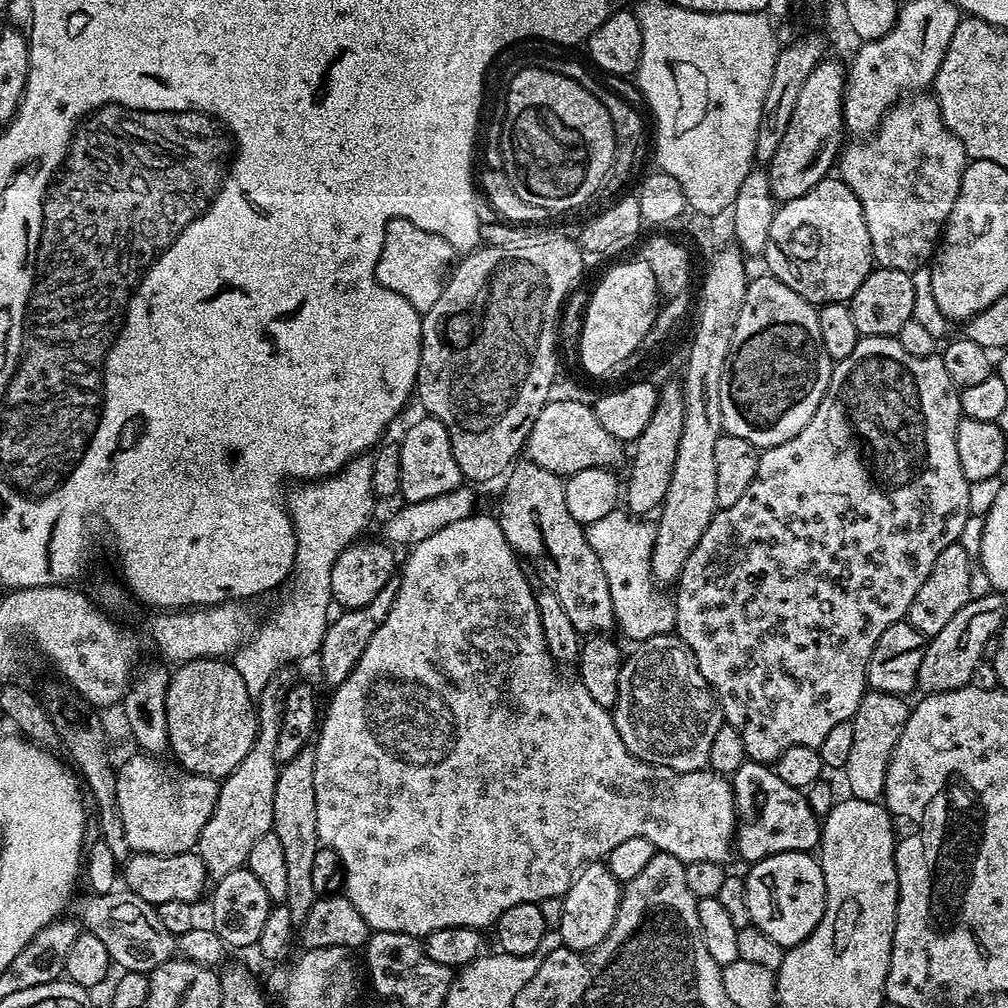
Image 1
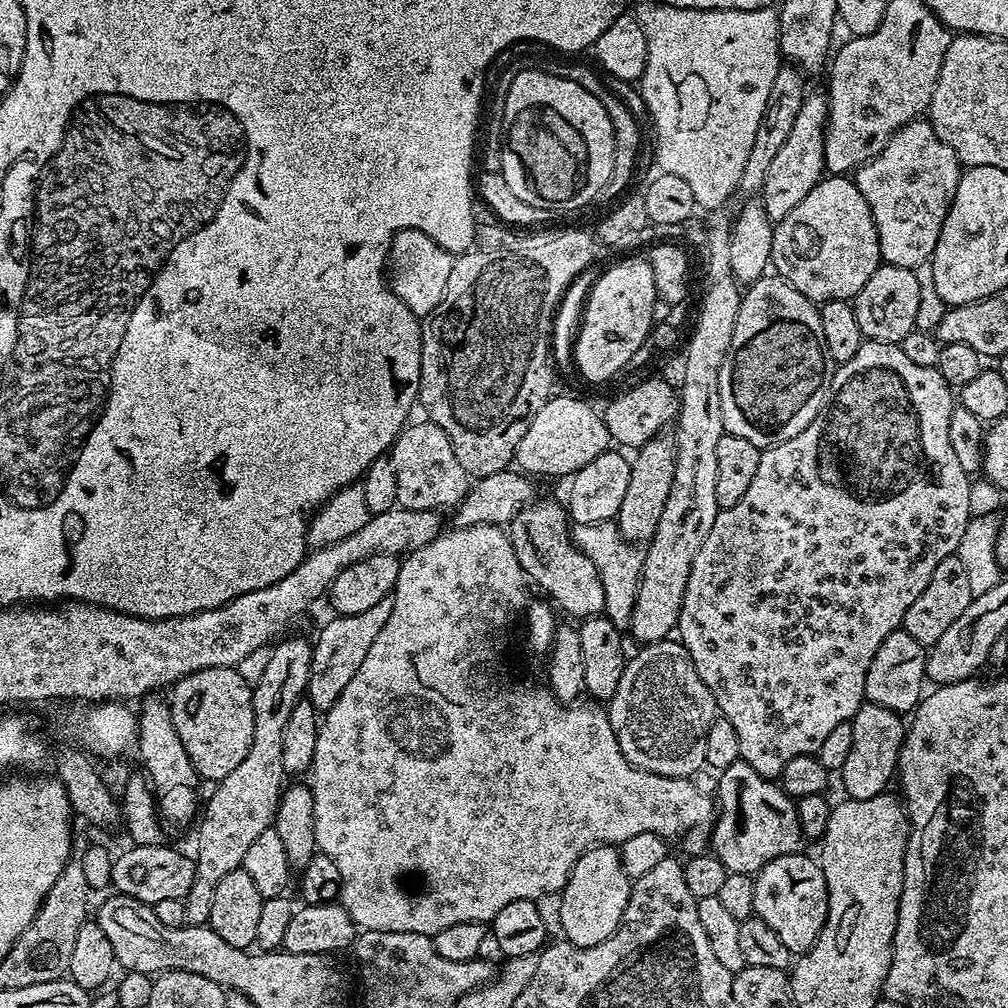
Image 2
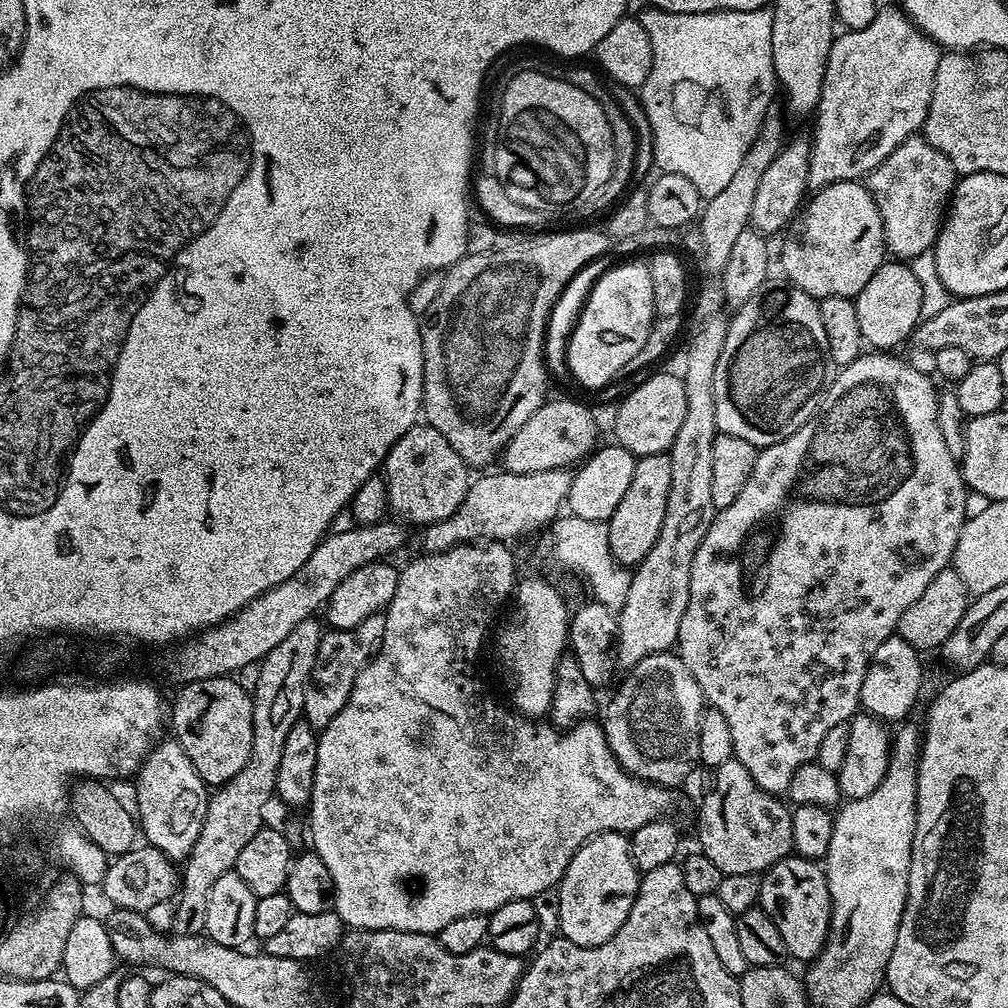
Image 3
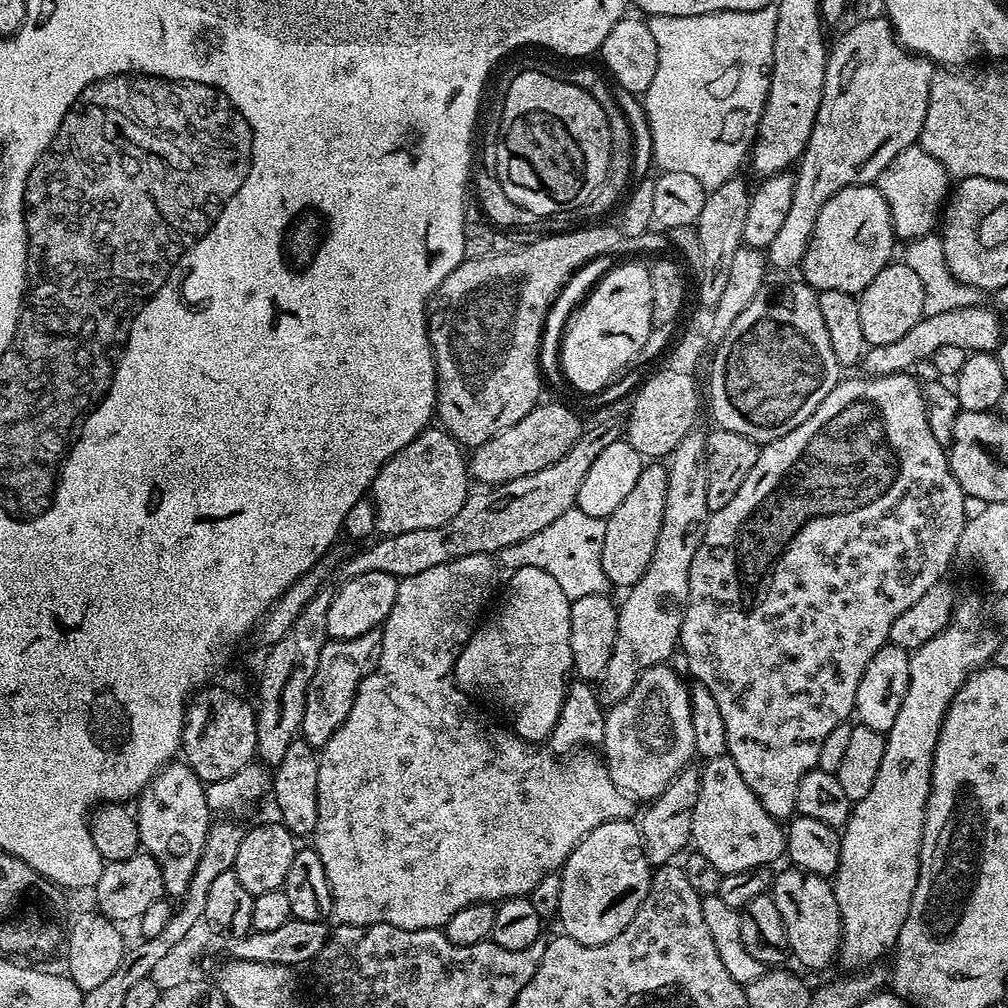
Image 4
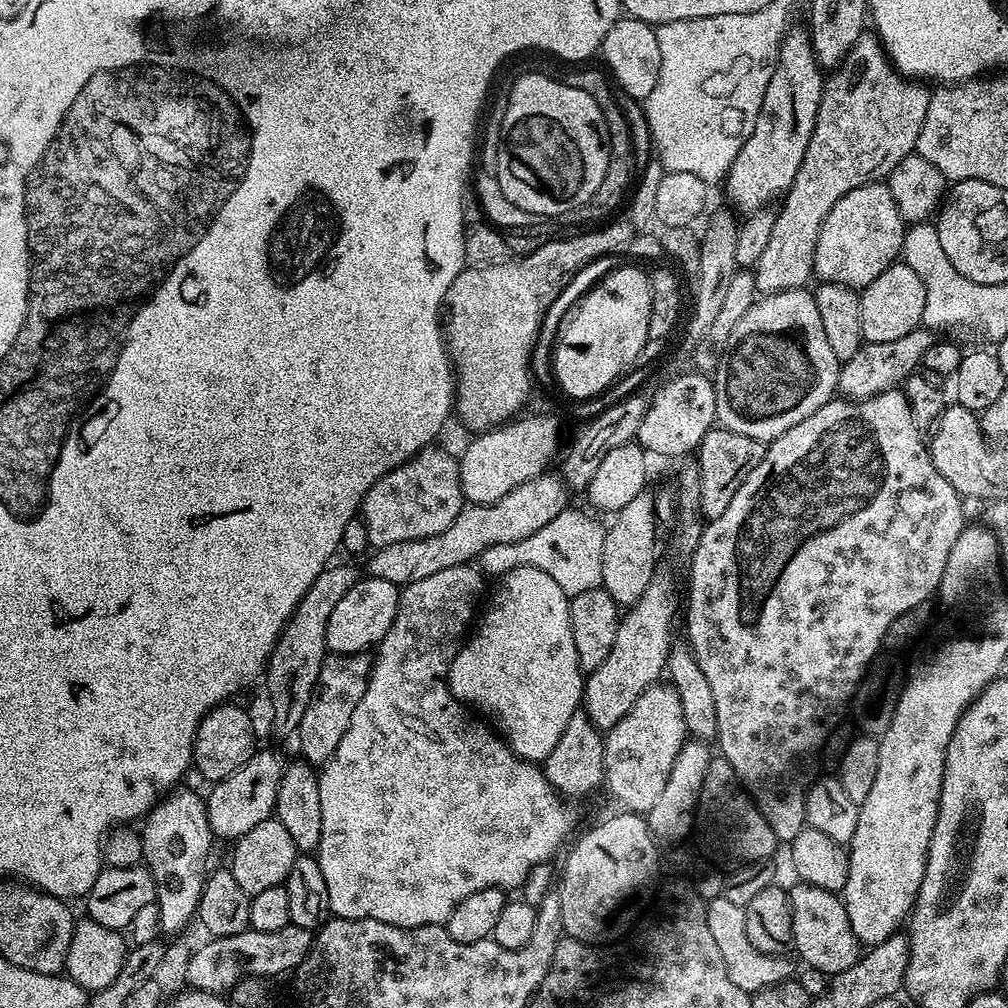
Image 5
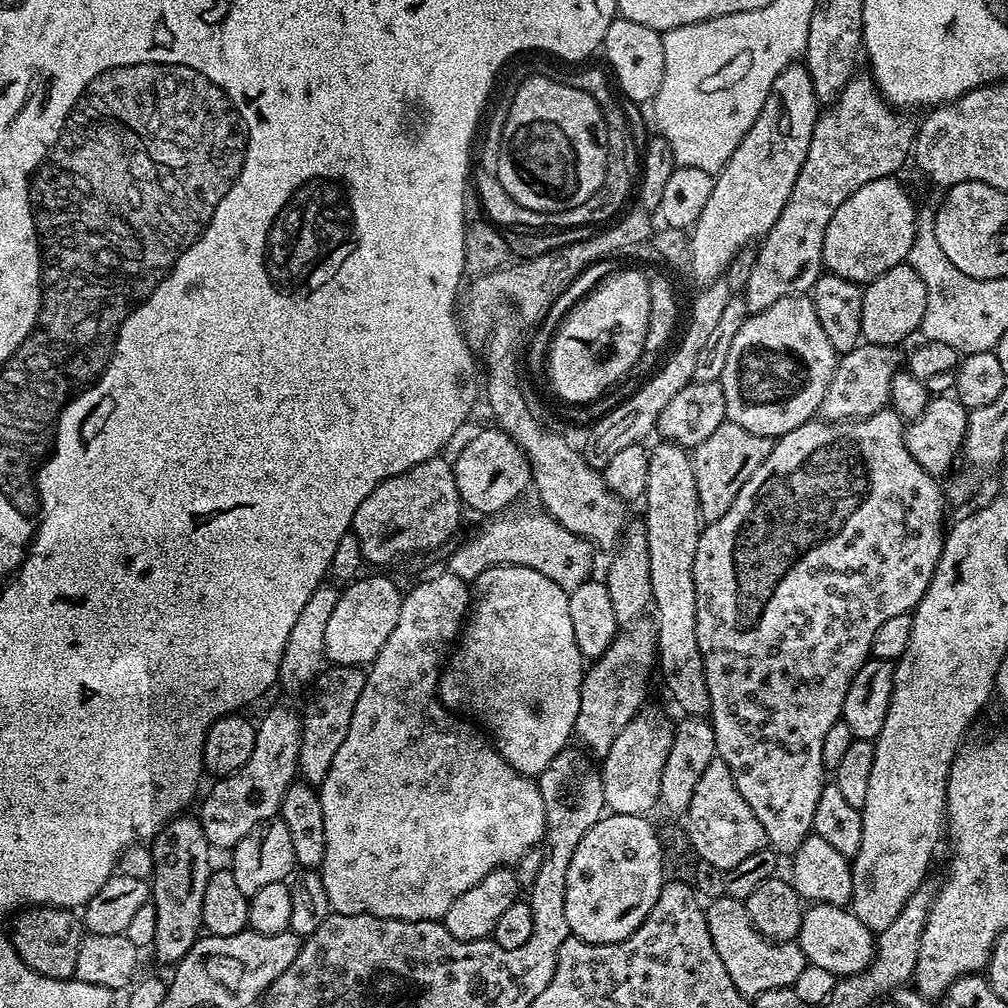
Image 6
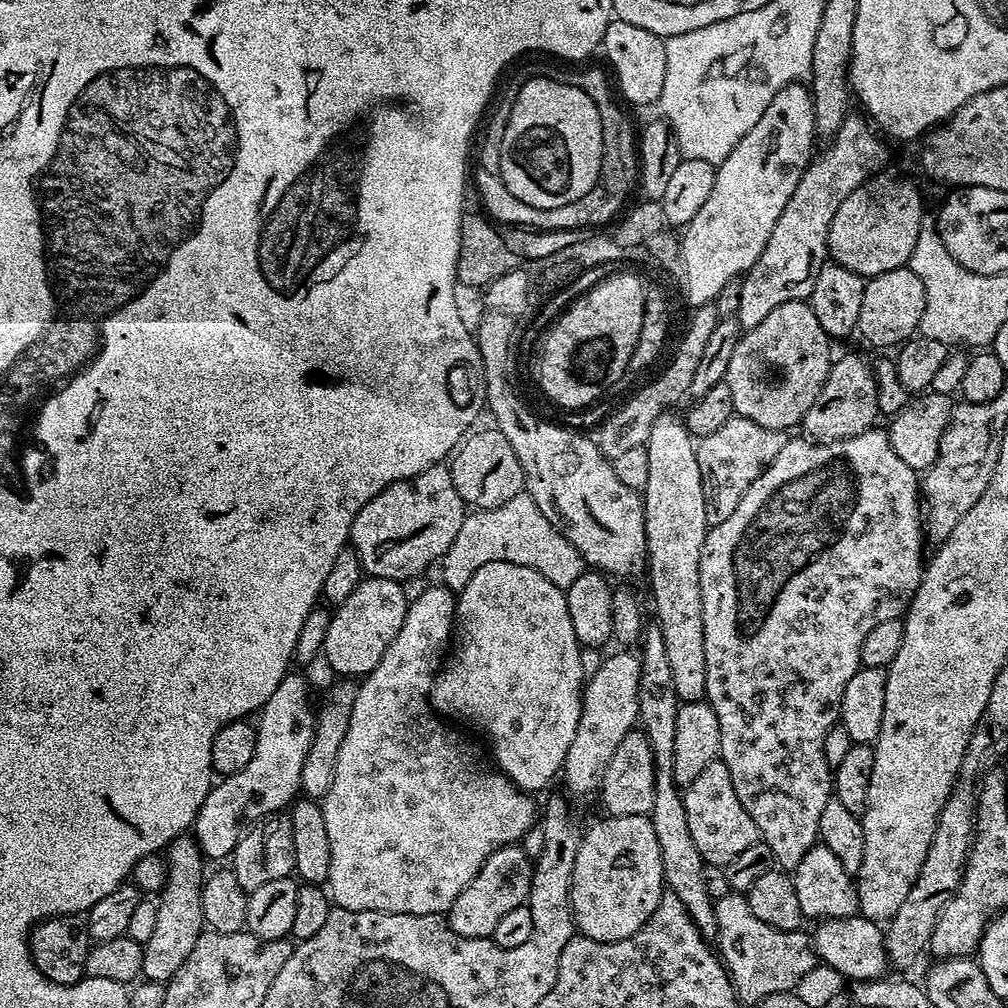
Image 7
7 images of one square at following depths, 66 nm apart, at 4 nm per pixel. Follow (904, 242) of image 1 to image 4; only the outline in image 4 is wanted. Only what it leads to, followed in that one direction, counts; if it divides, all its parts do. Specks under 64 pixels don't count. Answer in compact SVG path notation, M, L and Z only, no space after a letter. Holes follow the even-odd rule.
M913 146L902 150L902 154L882 170L875 187L880 189L882 198L886 198L892 229L901 241L907 242L929 235L937 227L950 195L950 177L938 158L930 158L924 148Z

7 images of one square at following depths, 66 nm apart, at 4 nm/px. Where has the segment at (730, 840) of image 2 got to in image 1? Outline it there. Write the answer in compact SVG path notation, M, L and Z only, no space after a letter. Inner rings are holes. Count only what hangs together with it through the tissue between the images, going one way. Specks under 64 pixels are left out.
M745 759L730 783L738 817L738 835L734 840L737 857L755 862L779 852L812 852L819 845L822 824L810 810L807 795L799 788L786 786L769 765Z

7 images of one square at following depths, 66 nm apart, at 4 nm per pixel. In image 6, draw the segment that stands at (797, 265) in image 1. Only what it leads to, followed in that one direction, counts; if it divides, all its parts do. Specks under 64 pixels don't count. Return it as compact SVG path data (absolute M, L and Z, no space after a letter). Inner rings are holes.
M887 176L878 178L874 182L866 182L838 210L834 210L834 218L826 226L826 238L824 239L824 268L833 272L838 278L846 278L850 282L861 286L868 284L878 274L886 274L894 266L905 263L910 254L910 246L914 246L914 234L916 233L917 205L912 205L908 192L899 184L899 179Z

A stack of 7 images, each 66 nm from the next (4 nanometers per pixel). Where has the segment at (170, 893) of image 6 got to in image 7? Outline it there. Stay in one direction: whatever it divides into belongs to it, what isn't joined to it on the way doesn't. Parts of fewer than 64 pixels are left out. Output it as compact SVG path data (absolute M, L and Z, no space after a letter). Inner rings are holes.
M191 835L177 837L166 849L167 872L164 887L158 893L158 919L154 922L154 938L142 947L142 976L145 980L167 982L178 974L178 966L186 962L190 950L194 950L194 942L198 942L200 933L205 931L204 915L200 899L206 875L205 857L200 854Z

